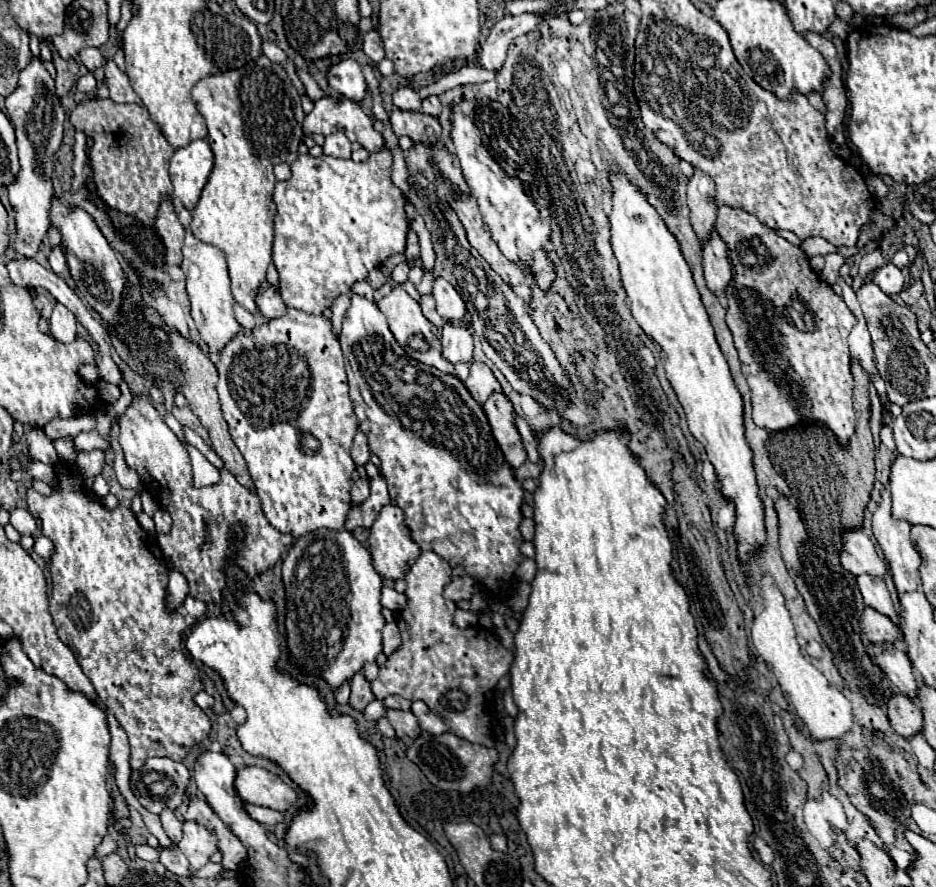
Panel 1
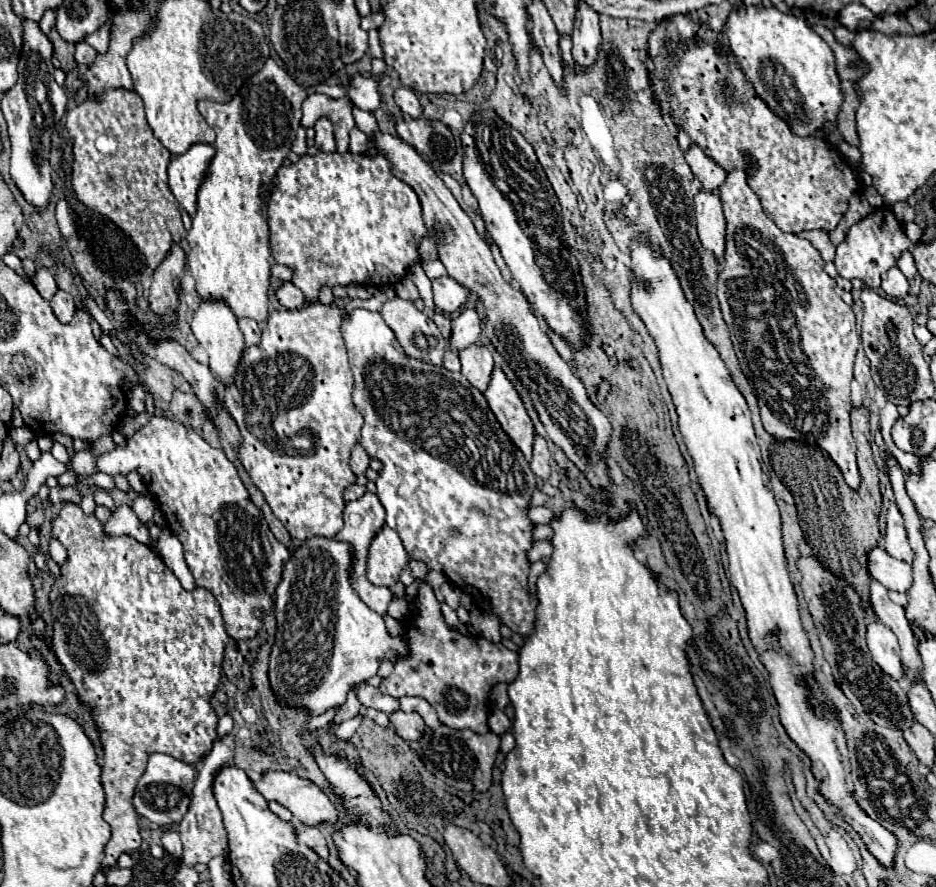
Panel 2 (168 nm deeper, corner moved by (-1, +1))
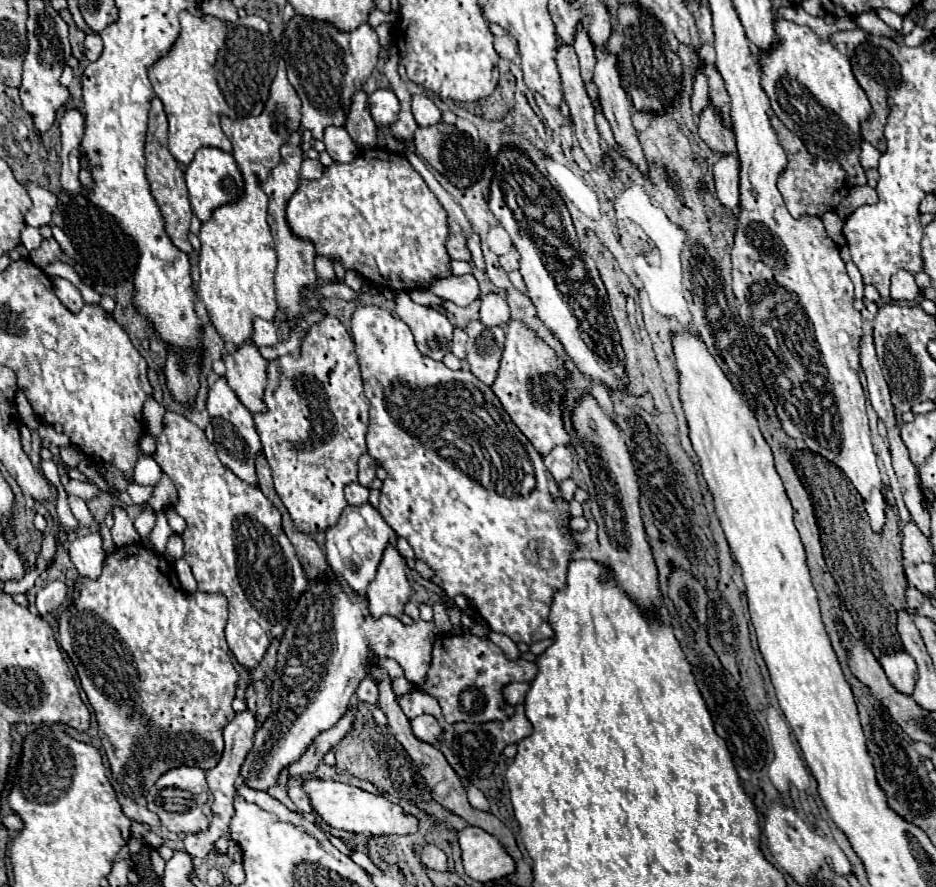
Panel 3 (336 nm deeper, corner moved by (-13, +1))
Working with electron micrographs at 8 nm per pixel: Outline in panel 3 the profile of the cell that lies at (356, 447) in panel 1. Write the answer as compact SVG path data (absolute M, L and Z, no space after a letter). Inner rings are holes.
M363 454L359 458L359 480L357 482L365 488L371 488L371 482L375 480L375 468L377 468L377 462L369 454Z

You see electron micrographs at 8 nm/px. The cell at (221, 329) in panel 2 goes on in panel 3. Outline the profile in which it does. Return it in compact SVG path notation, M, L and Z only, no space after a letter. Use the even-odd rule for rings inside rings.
M247 340L233 354L223 358L227 372L225 380L241 400L241 404L251 412L267 412L263 402L263 390L267 386L267 360L257 352L257 346Z

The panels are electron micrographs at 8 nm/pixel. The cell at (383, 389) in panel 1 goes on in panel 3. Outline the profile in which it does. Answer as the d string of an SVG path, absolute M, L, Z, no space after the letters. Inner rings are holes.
M359 306L353 314L351 320L351 334L353 342L357 348L357 358L363 374L363 384L365 384L365 396L371 400L371 422L369 422L369 432L367 432L367 450L369 456L373 456L385 470L387 478L383 480L381 488L381 500L379 500L379 512L385 518L385 522L395 530L397 536L403 536L417 560L423 560L431 570L431 582L443 588L447 598L455 598L457 594L463 594L469 598L469 604L483 616L483 620L489 624L491 630L507 634L513 642L525 642L533 644L545 638L553 636L553 628L549 626L549 608L551 608L551 598L555 590L565 588L565 578L567 578L567 566L571 560L571 552L577 550L577 540L573 538L573 530L569 528L569 502L561 498L559 484L555 482L553 474L545 468L541 454L533 448L533 444L523 436L523 432L513 424L509 414L503 410L499 398L491 392L489 386L485 386L469 368L461 370L449 370L443 362L437 362L433 358L423 356L415 342L409 326L401 320L395 318L391 312L381 310L377 306Z

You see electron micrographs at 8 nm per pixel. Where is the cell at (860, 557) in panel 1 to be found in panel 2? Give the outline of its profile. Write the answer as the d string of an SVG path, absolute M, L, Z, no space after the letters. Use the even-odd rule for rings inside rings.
M873 546L871 552L867 554L869 564L867 570L871 578L881 582L887 590L897 590L897 592L907 592L911 588L911 566L903 560L895 560L887 554L885 548Z

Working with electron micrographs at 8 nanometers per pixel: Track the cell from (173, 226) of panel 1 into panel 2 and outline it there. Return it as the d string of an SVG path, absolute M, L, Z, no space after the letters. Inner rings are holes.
M175 242L165 260L153 272L153 284L149 294L149 306L153 312L167 314L169 320L175 320L173 310L177 308L183 272L185 272L185 252Z

